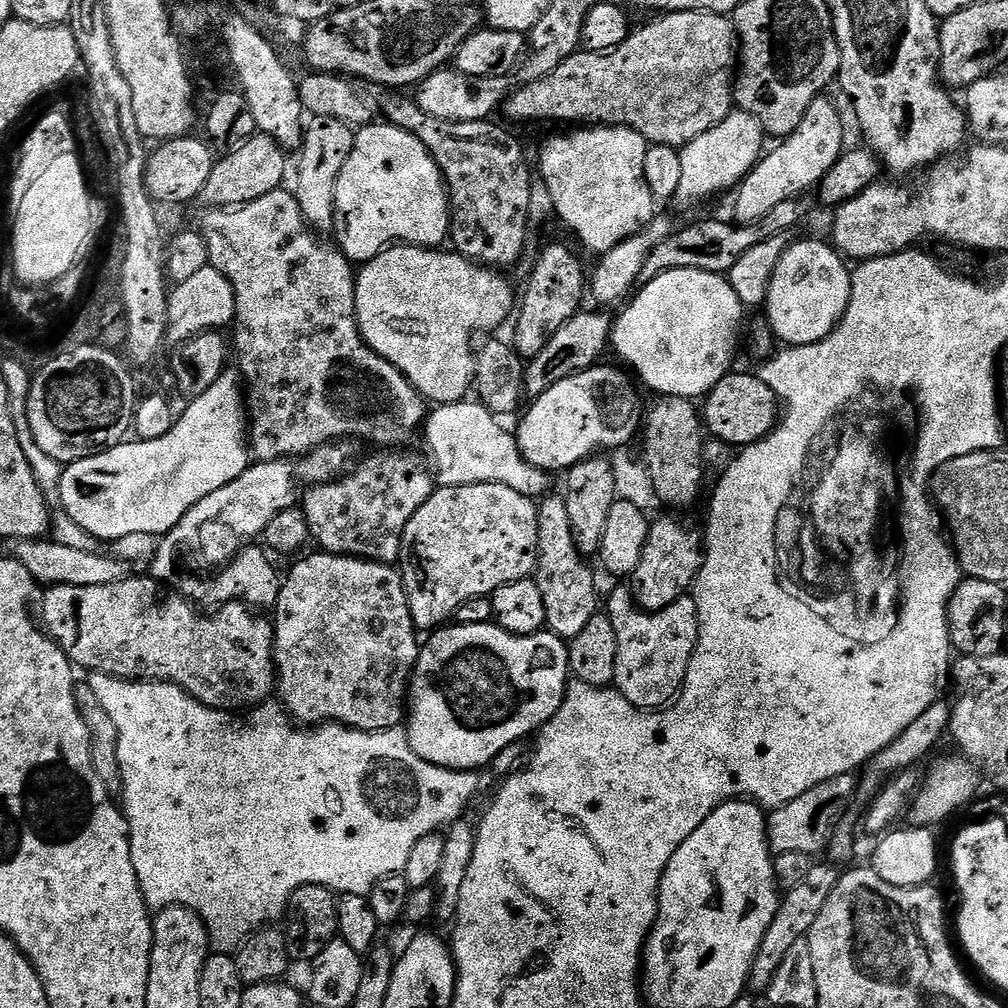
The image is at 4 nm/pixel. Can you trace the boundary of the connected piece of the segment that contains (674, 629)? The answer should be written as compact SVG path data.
M627 591L616 592L608 600L606 615L612 620L614 634L618 640L618 658L616 659L616 678L614 687L621 696L641 710L659 710L675 701L686 678L690 658L698 642L698 610L691 595L683 596L678 602L666 606L666 610L643 612L637 608Z

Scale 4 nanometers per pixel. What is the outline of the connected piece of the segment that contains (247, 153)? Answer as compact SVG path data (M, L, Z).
M263 134L252 136L244 145L238 150L221 155L219 159L212 165L212 173L206 182L206 186L200 191L198 197L199 203L208 205L209 209L214 208L238 208L242 204L249 204L258 198L262 198L266 194L277 191L281 187L280 184L284 180L284 175L289 175L290 160L287 160L285 149L281 148L280 143L274 138Z

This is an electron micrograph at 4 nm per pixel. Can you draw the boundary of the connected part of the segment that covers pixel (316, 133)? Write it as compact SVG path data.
M315 117L304 129L304 141L300 143L298 155L294 160L294 176L296 172L296 188L294 195L298 206L309 228L317 233L331 233L336 223L334 210L334 194L338 186L338 178L342 174L342 166L346 166L346 158L356 141L353 125L343 124L334 118Z

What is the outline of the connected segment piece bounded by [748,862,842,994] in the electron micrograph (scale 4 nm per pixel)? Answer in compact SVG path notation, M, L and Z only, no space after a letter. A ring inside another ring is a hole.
M813 863L810 874L806 874L806 882L783 893L778 914L774 914L774 922L770 922L770 930L766 930L762 946L758 946L758 954L748 975L748 988L751 991L767 993L770 982L774 982L774 974L778 974L778 966L782 966L782 958L786 958L790 946L807 937L808 931L818 919L818 913L822 911L822 906L826 906L826 898L830 898L834 886L838 886L842 875L841 869L835 863L823 863Z

